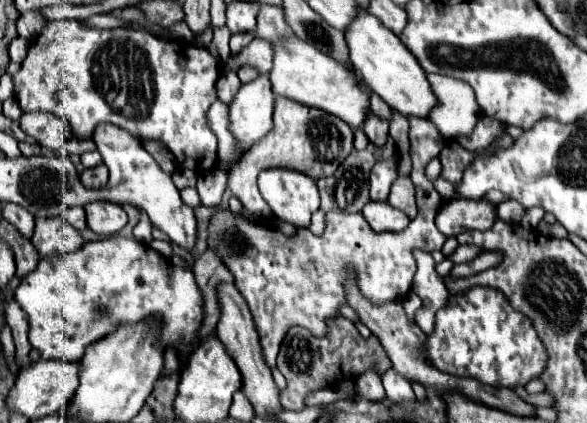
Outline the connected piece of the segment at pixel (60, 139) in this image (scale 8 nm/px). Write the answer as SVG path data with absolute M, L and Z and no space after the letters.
M34 112L34 114L22 114L20 118L20 128L38 140L38 144L60 150L70 134L70 126L62 122L60 118L54 118L54 114L44 114L44 112Z

